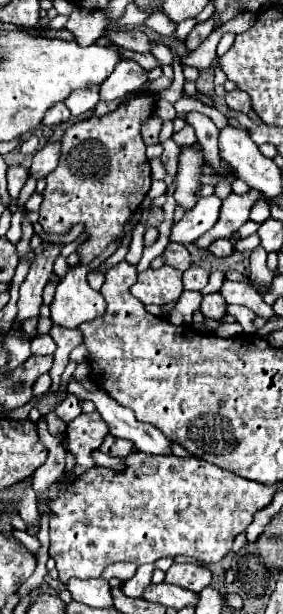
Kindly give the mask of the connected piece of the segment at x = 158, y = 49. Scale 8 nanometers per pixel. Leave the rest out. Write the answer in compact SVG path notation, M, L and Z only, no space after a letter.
M154 45L152 55L154 55L162 65L172 65L172 63L174 63L174 55L172 55L172 51L170 51L168 47L164 47L164 45Z

